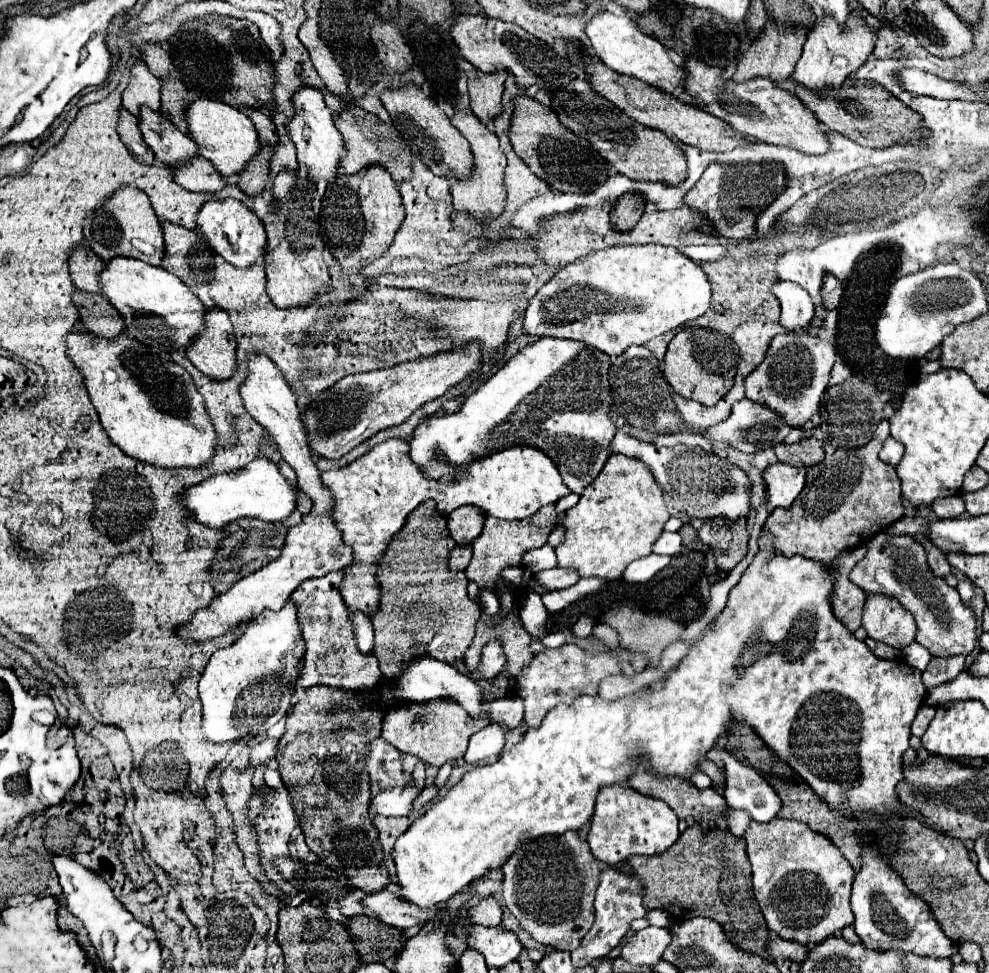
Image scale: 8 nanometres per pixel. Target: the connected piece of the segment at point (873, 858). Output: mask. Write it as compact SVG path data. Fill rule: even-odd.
M870 843L862 847L862 869L854 877L852 911L852 927L868 949L904 949L932 957L952 957L956 953L956 943L944 937L928 911L928 905L902 883L902 879L890 869L886 857L872 849Z

